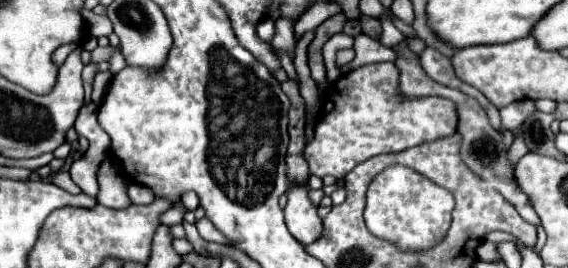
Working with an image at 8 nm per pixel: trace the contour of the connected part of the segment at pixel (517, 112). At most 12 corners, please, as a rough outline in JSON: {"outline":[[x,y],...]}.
{"outline":[[531,99],[501,109],[503,127],[521,129],[527,115],[537,111]]}

